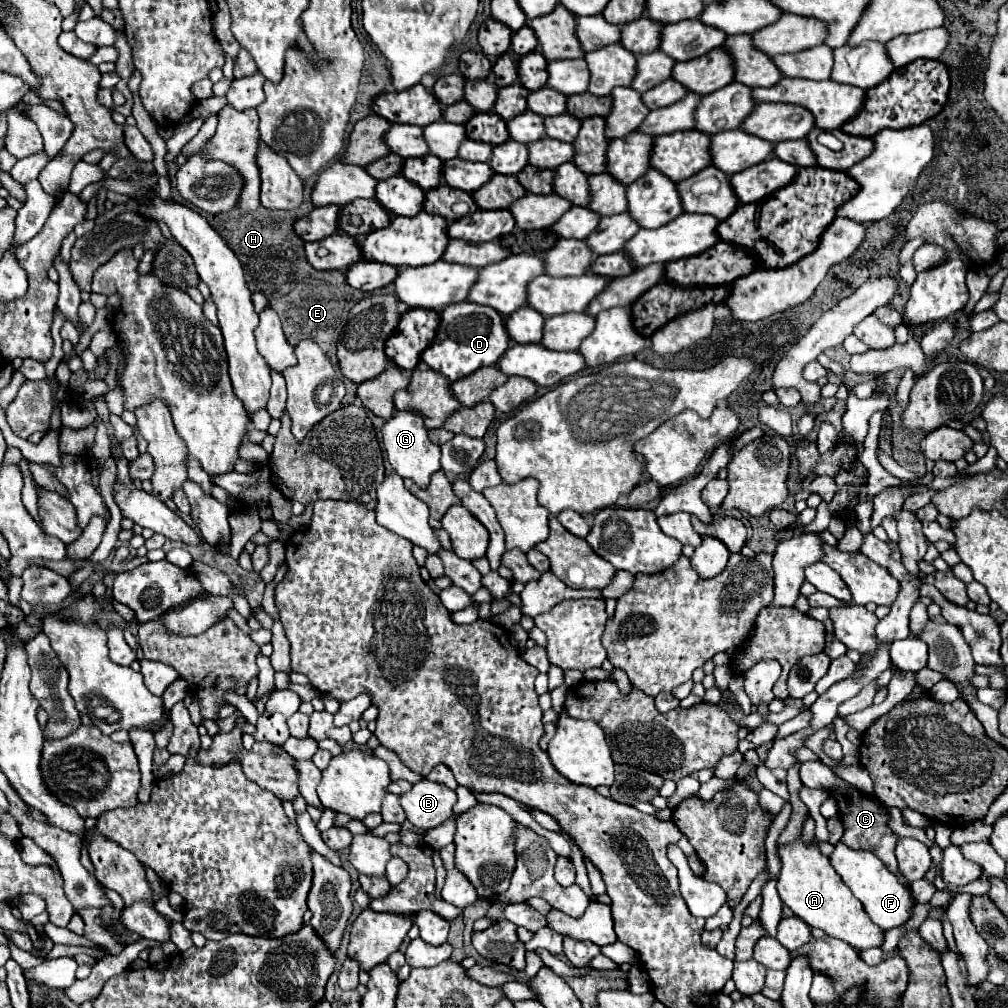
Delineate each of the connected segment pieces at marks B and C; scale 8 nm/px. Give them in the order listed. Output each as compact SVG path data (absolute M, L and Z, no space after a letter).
M423 779L401 797L401 807L405 809L407 819L415 827L433 829L453 817L455 801L457 801L455 791L451 791L443 783Z
M835 787L835 799L839 805L839 817L845 827L843 843L851 849L867 849L867 851L875 853L885 863L885 867L889 867L893 873L897 873L897 859L895 859L897 837L887 827L887 809L877 801L877 797L861 793L861 791L853 791L853 789Z

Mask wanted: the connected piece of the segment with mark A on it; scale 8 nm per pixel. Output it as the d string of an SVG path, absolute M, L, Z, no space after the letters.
M803 837L777 847L777 855L781 861L781 871L777 877L777 891L783 903L805 923L811 927L823 929L829 937L841 939L851 947L865 951L871 947L879 947L883 943L883 929L871 923L869 915L863 911L861 901L853 897L851 889L841 881L839 873L833 869L827 855L821 853L817 839L805 843Z

